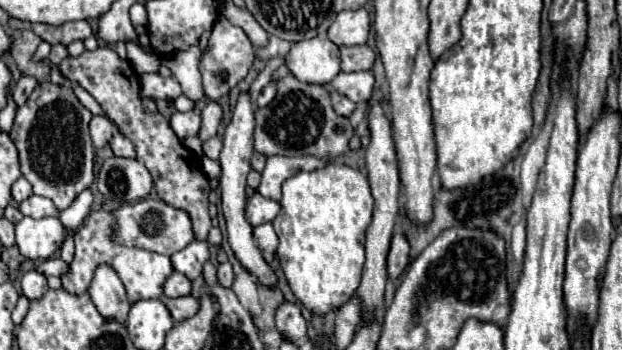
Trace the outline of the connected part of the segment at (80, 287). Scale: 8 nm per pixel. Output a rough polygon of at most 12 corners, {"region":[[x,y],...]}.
{"region":[[91,212],[75,232],[61,288],[85,294],[111,266],[129,304],[163,300],[169,256],[111,240],[111,214]]}

